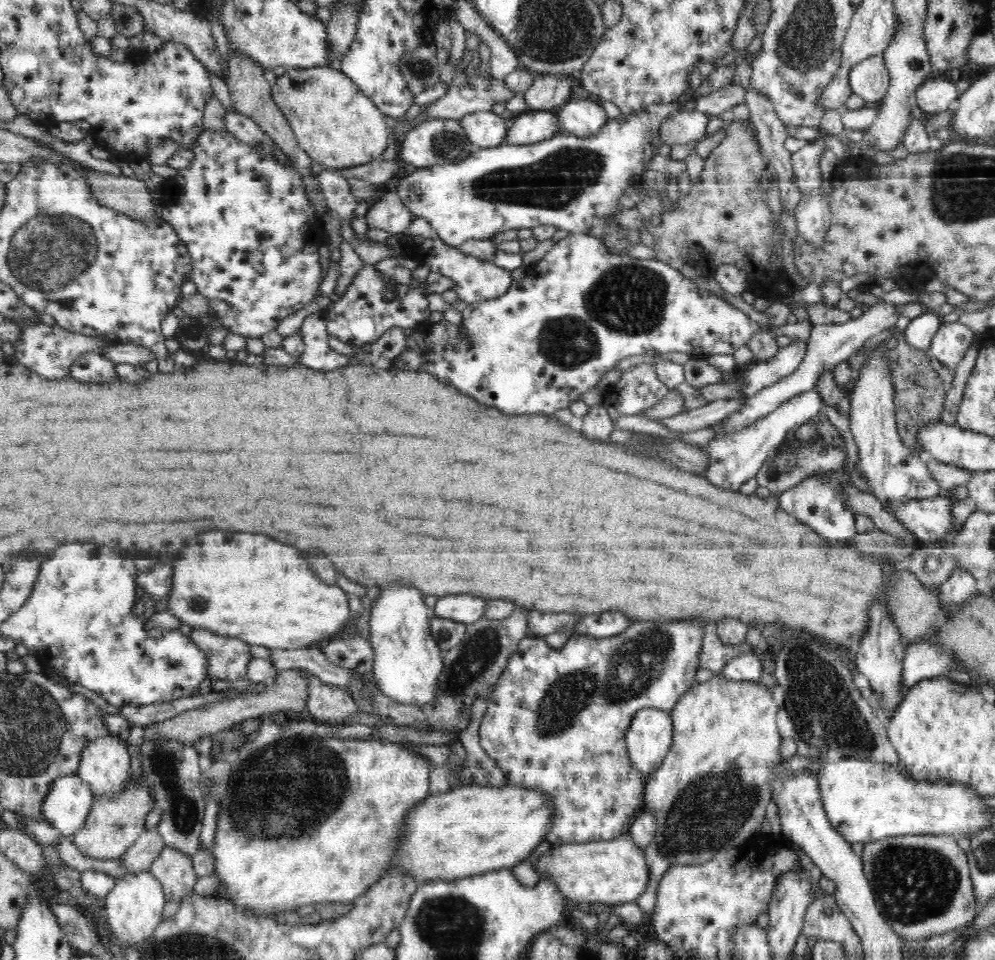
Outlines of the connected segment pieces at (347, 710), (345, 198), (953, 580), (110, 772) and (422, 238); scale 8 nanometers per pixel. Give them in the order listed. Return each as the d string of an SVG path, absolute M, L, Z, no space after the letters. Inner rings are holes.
M301 669L301 672L305 674L307 678L307 708L310 716L312 718L317 718L321 723L330 723L334 726L343 726L343 722L354 713L359 712L356 701L351 698L346 689L334 685L324 684L316 675L313 675L311 672L306 669Z
M330 170L321 171L316 179L327 202L328 211L343 220L340 227L341 236L353 246L359 244L360 240L354 233L350 220L360 200L350 193L348 179L342 173Z
M956 567L939 588L940 598L944 606L954 606L966 602L970 596L979 591L979 583L974 575L960 567Z
M116 735L96 737L81 750L76 774L86 781L92 794L114 796L127 785L130 754Z
M414 216L410 226L401 233L401 237L405 243L405 256L412 256L417 261L417 266L428 265L431 271L440 272L442 275L451 278L456 282L454 287L459 300L464 301L468 305L470 303L488 300L492 297L503 295L512 284L512 274L505 268L500 268L489 261L480 259L476 256L464 254L456 251L456 248L450 248L436 234L427 220ZM408 237L411 237L409 240Z

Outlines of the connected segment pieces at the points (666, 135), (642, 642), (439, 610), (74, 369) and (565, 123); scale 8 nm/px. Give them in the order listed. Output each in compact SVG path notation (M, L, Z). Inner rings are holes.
M690 108L689 112L679 113L670 120L664 120L662 136L668 143L676 143L679 149L698 143L706 132L711 116Z
M636 624L636 628L628 628L628 632L624 632L622 636L612 636L610 639L592 639L591 636L573 633L562 648L552 648L543 637L527 636L518 642L516 652L506 664L506 670L500 674L494 690L490 692L487 710L479 727L479 743L485 750L485 754L499 766L499 770L507 778L508 785L527 789L537 788L552 799L554 816L552 816L550 834L545 838L551 846L612 840L626 832L626 826L636 818L634 814L638 814L636 808L641 808L645 782L640 776L640 771L632 766L627 744L624 742L629 724L640 709L648 707L664 709L664 711L673 709L680 700L680 696L694 686L696 671L699 668L697 662L704 632L696 632L696 628L678 628L674 634L672 628L676 628L676 624Z
M447 595L437 600L433 613L440 618L472 624L484 617L487 602L488 599L469 595Z
M84 353L72 363L69 376L80 382L114 382L116 380L115 363L96 353Z
M599 99L575 100L564 104L558 112L561 130L579 137L589 137L598 132L608 120Z

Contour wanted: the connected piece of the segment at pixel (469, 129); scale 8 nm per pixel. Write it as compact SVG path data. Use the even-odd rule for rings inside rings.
M487 111L468 114L459 121L475 149L500 146L508 135L506 115L500 116Z

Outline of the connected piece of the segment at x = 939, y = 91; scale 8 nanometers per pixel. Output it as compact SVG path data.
M928 79L920 88L916 90L917 107L924 112L942 112L946 108L951 108L959 92L956 84L948 79Z

